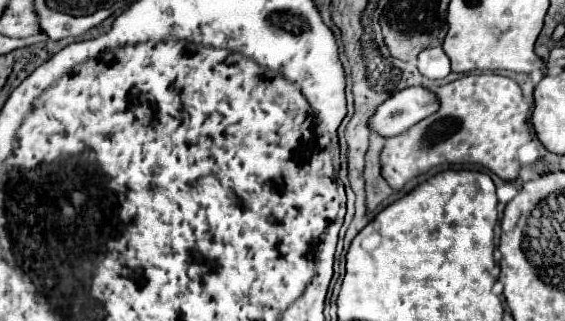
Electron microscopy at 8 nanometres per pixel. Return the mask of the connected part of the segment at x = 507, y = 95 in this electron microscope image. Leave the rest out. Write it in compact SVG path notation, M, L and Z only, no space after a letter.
M466 74L450 84L430 88L434 94L438 94L440 108L432 116L420 120L406 132L388 138L382 152L380 152L380 174L388 182L392 190L400 190L404 184L408 184L418 174L428 172L434 166L442 164L480 164L488 170L492 170L498 178L504 182L514 182L518 178L520 160L518 160L518 148L526 142L530 142L530 134L526 130L526 118L528 118L528 104L522 98L520 86L500 74Z

